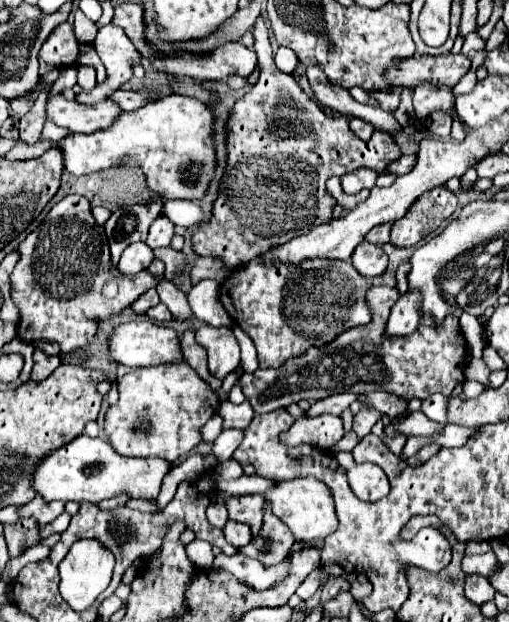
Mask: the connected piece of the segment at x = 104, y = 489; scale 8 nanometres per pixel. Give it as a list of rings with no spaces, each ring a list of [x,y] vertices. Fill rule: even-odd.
[[[85,433],[79,435],[77,439],[73,439],[71,443],[67,443],[67,447],[61,447],[59,451],[53,451],[51,455],[47,455],[47,459],[43,459],[37,467],[35,467],[35,491],[41,493],[45,497],[45,501],[53,501],[53,499],[61,499],[65,501],[89,501],[89,503],[101,503],[103,499],[111,499],[117,497],[121,491],[127,493],[131,499],[157,499],[159,491],[161,491],[161,483],[163,477],[171,471],[171,463],[167,459],[135,459],[135,457],[123,457],[119,455],[109,441],[103,439],[91,439]]]

